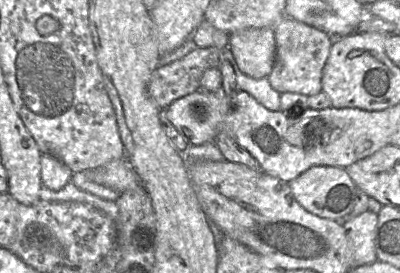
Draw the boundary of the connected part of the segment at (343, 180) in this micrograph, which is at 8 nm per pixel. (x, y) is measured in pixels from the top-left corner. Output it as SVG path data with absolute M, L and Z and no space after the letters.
M312 166L288 184L298 204L318 217L343 221L353 208L355 184L347 174L346 168Z

